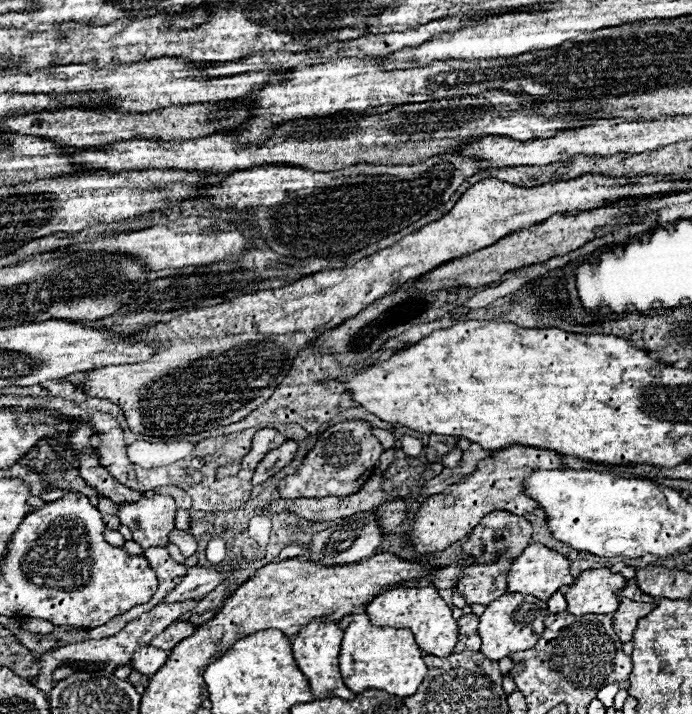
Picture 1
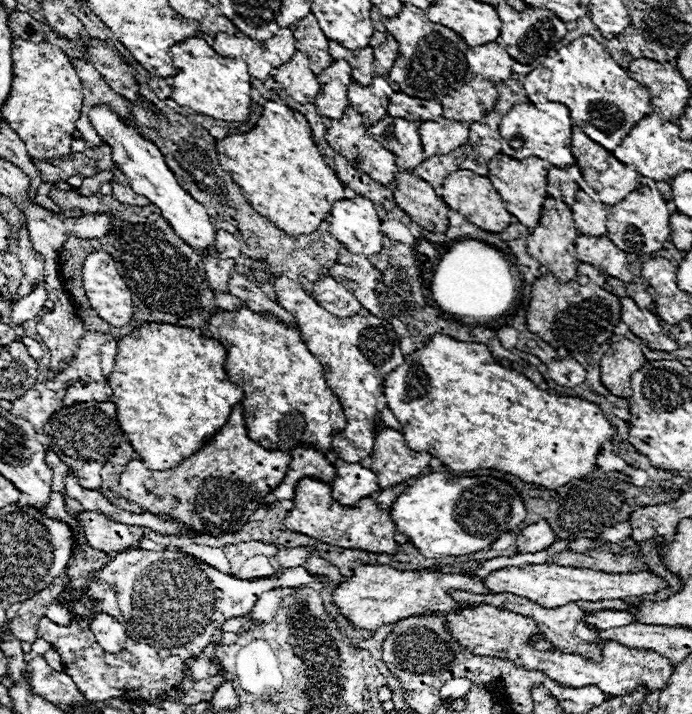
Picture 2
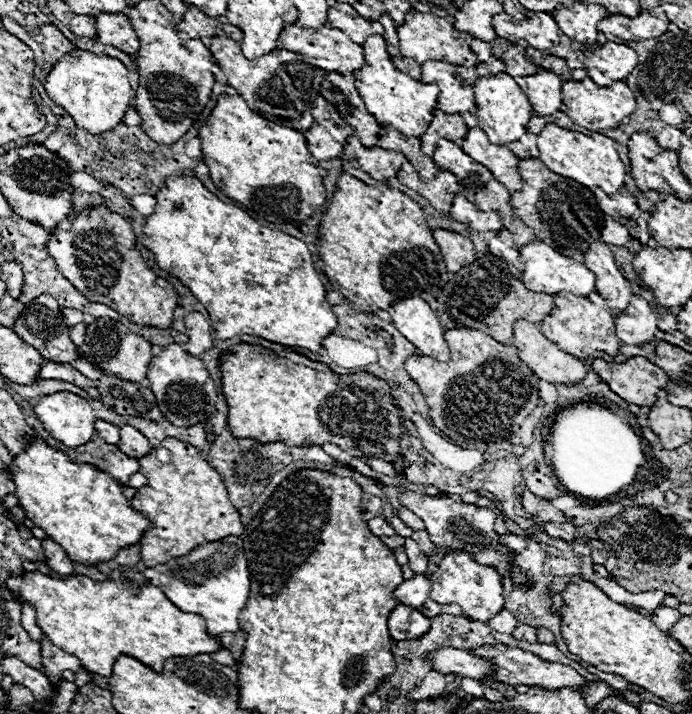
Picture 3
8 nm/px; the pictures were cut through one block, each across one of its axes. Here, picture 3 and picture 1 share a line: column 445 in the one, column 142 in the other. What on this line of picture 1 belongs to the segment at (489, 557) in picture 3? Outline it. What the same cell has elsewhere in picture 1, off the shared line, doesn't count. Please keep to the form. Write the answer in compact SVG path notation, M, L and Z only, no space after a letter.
M154 494L152 498L140 498L138 502L118 504L116 516L120 524L132 530L132 540L144 550L150 546L166 546L168 532L174 530L176 504L172 496Z

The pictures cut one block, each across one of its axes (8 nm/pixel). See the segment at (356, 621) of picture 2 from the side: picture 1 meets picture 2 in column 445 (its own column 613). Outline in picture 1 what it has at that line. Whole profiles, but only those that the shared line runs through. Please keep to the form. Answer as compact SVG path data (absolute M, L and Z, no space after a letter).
M608 568L584 570L570 590L564 594L568 602L568 612L582 616L588 612L614 614L618 608L616 592L626 586L622 574L612 574Z

